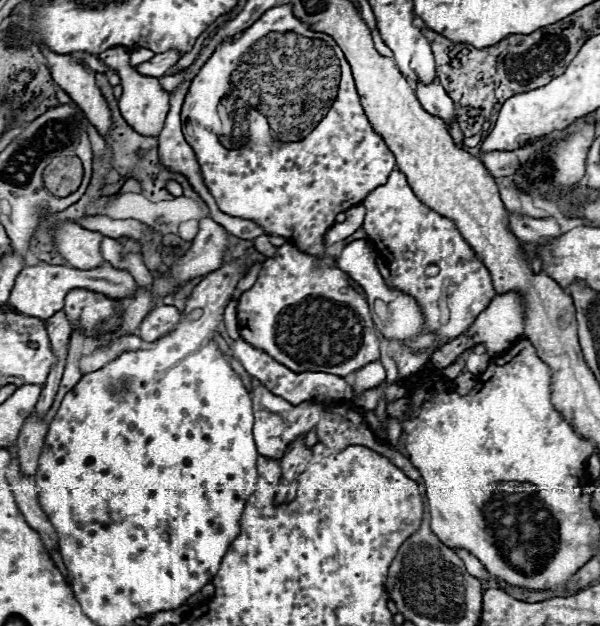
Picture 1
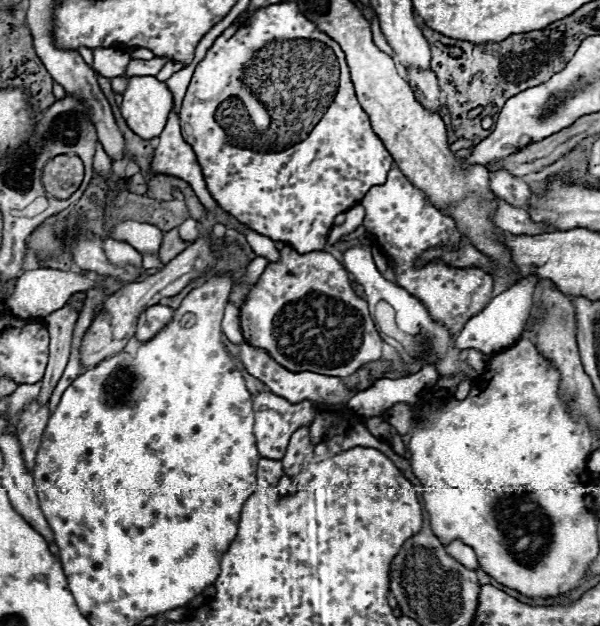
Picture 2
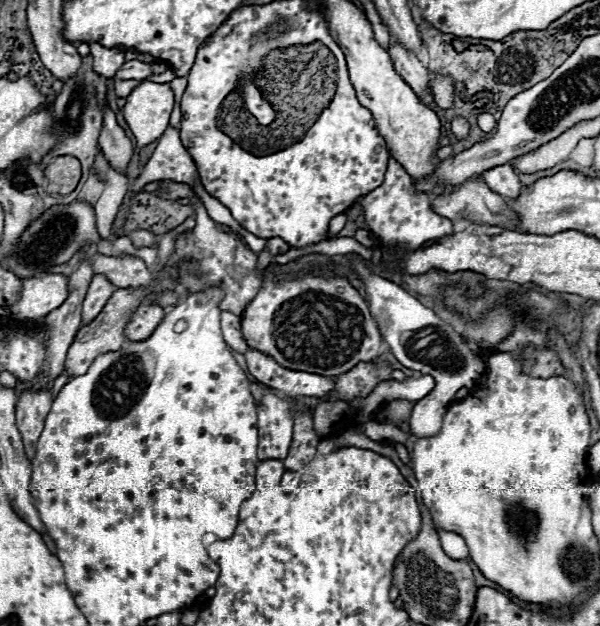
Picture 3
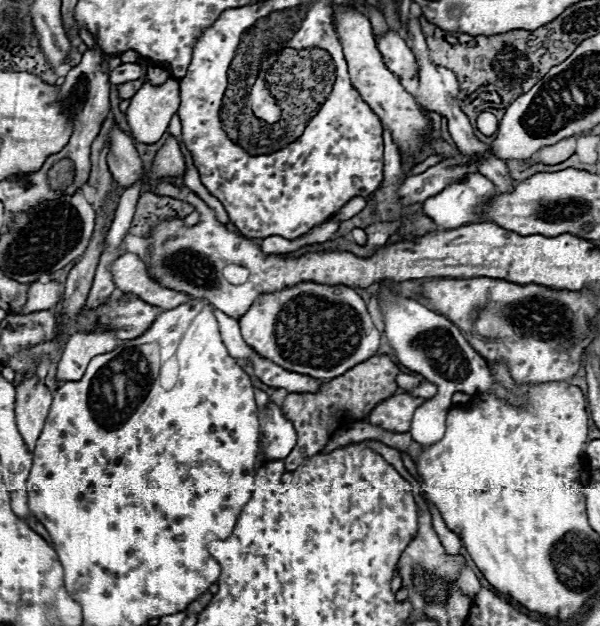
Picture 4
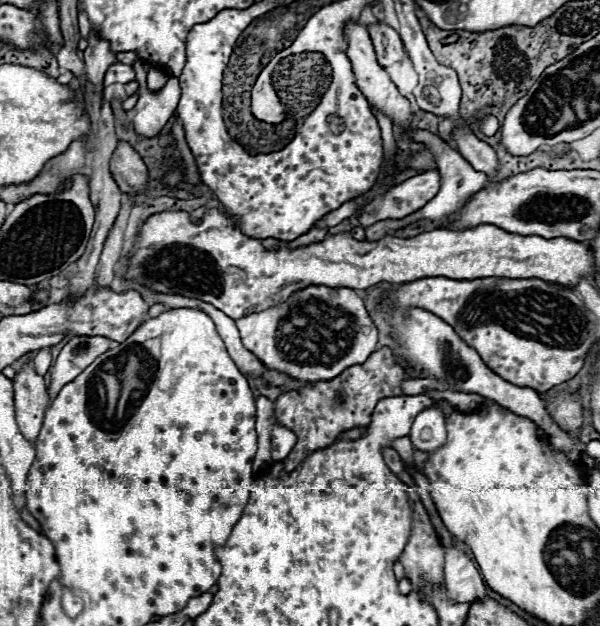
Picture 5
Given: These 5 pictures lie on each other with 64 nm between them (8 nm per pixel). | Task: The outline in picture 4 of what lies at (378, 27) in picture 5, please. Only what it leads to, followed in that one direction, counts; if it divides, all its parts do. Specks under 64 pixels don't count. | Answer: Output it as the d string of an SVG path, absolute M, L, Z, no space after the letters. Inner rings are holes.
M386 30L382 36L376 36L376 46L384 58L384 64L392 72L402 76L414 76L418 72L410 46L396 30Z

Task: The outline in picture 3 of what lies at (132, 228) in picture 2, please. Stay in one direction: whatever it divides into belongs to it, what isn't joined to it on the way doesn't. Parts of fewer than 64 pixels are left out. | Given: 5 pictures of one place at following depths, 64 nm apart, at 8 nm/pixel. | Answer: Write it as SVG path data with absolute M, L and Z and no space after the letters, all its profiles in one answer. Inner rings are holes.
M136 230L136 232L128 234L128 236L130 236L130 240L132 240L134 244L156 246L156 242L158 242L158 236L156 236L156 234L152 234L152 232L148 232L148 230Z

